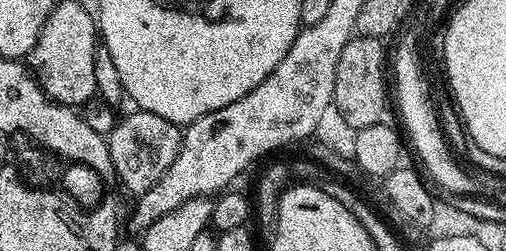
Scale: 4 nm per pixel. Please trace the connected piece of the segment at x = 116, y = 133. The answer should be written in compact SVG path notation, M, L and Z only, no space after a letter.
M133 110L130 116L122 115L107 137L116 179L121 179L122 186L133 192L134 197L151 190L155 182L167 174L171 162L175 162L181 149L182 135L178 125L167 122L167 118L159 118L159 114Z

